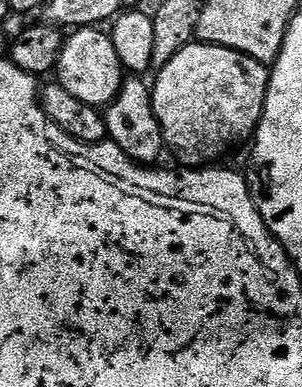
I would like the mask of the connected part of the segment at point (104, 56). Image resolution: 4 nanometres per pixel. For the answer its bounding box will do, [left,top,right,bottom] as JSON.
[56,28,124,108]

